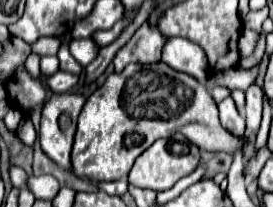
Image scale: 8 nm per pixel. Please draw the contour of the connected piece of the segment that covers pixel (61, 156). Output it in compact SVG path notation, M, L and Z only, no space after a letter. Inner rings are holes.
M54 93L42 109L42 123L38 131L42 151L64 169L70 169L76 119L84 103L86 97L80 93Z

